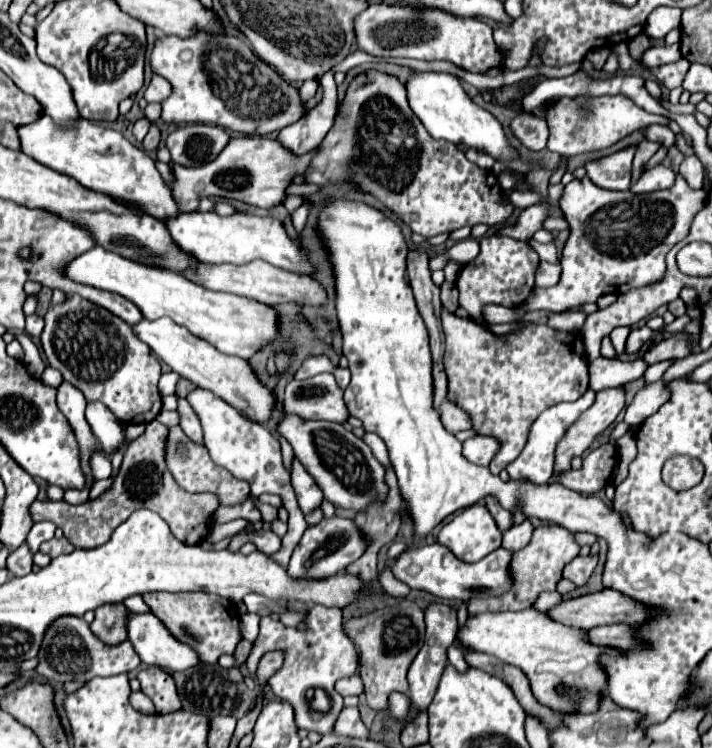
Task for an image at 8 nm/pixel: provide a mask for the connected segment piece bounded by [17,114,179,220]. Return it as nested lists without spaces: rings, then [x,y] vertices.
[[[43,114],[31,124],[17,126],[17,134],[21,152],[59,174],[77,180],[83,188],[131,202],[159,220],[165,218],[165,214],[179,212],[171,190],[155,168],[155,162],[143,150],[133,146],[121,132],[103,128],[89,120],[75,122],[73,126],[57,126],[47,114]]]

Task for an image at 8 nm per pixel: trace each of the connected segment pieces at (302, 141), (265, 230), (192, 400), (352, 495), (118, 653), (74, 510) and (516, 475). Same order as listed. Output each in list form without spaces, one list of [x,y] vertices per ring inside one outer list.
[[[329,70],[319,80],[323,88],[321,102],[313,106],[299,122],[295,122],[295,126],[283,128],[275,138],[295,156],[303,156],[315,150],[335,122],[333,114],[337,114],[337,84],[333,80],[333,74],[335,72]]]
[[[189,212],[189,214],[177,214],[173,218],[163,220],[173,244],[195,258],[197,262],[213,262],[213,264],[241,264],[251,260],[265,260],[277,268],[285,268],[291,272],[311,274],[313,268],[307,262],[307,252],[303,248],[297,248],[293,240],[287,236],[283,224],[275,218],[261,218],[253,214],[231,214],[231,216],[219,216],[217,212]]]
[[[197,388],[187,396],[187,400],[193,406],[193,410],[197,412],[199,420],[201,420],[201,426],[203,426],[203,432],[205,432],[205,446],[209,448],[209,454],[211,454],[213,462],[227,468],[235,478],[247,480],[249,486],[251,486],[253,496],[259,496],[259,494],[265,494],[265,492],[281,496],[281,500],[285,504],[285,510],[289,512],[289,528],[287,528],[287,534],[283,536],[283,550],[270,555],[270,558],[277,560],[277,562],[285,562],[285,566],[287,566],[289,558],[291,558],[291,552],[293,552],[293,546],[301,540],[301,536],[307,528],[307,522],[303,518],[303,512],[297,506],[295,492],[293,492],[293,486],[289,482],[289,472],[285,470],[285,466],[281,462],[279,442],[261,424],[247,422],[247,418],[243,418],[227,402],[213,400],[213,394],[209,390]]]
[[[283,414],[277,430],[281,436],[287,438],[287,442],[293,446],[295,458],[305,466],[305,470],[309,470],[309,474],[323,490],[325,498],[335,506],[357,512],[363,510],[369,502],[385,498],[385,468],[377,462],[377,458],[373,458],[371,448],[343,424],[301,420]]]
[[[59,618],[45,634],[45,642],[39,650],[37,672],[51,682],[69,682],[69,680],[91,680],[95,676],[115,676],[121,672],[131,672],[139,666],[139,658],[125,640],[121,646],[105,646],[91,634],[89,624],[83,618]]]
[[[153,420],[145,424],[145,432],[133,440],[123,456],[119,472],[113,476],[113,484],[107,492],[103,492],[99,498],[89,500],[81,506],[69,506],[67,502],[51,502],[51,500],[35,500],[29,506],[29,514],[33,522],[51,520],[55,526],[59,526],[65,534],[65,538],[75,548],[97,548],[109,540],[109,534],[125,522],[135,510],[147,508],[157,512],[169,526],[171,532],[187,546],[197,546],[205,540],[205,536],[211,530],[213,514],[219,508],[219,498],[215,494],[203,492],[203,494],[191,494],[185,492],[169,474],[165,464],[165,442],[167,442],[169,428],[163,426],[159,420]]]
[[[589,388],[585,392],[585,396],[581,396],[577,402],[557,404],[557,406],[543,411],[530,428],[525,448],[513,461],[513,464],[506,467],[511,480],[523,480],[523,482],[531,482],[531,484],[545,484],[553,474],[553,446],[557,444],[557,438],[561,438],[561,434],[565,434],[565,426],[569,426],[593,402],[595,402],[595,392]]]

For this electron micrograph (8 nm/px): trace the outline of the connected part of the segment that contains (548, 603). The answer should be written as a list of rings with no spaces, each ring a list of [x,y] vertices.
[[[557,591],[543,592],[537,598],[533,608],[546,612],[559,604],[561,600],[563,600],[562,596]]]

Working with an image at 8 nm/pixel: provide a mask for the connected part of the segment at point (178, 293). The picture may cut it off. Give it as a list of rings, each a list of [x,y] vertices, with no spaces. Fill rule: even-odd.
[[[93,246],[91,250],[73,258],[63,268],[63,274],[77,284],[85,284],[85,286],[91,286],[97,290],[121,294],[123,298],[137,304],[139,310],[143,312],[143,316],[149,320],[169,316],[173,322],[177,322],[179,326],[185,326],[191,334],[195,334],[199,338],[205,338],[205,334],[213,330],[215,340],[233,342],[233,346],[227,346],[227,344],[217,346],[217,350],[221,350],[221,352],[233,352],[235,356],[239,356],[241,344],[249,342],[249,358],[251,358],[261,348],[261,344],[275,340],[275,336],[277,336],[277,316],[275,316],[275,310],[271,310],[269,306],[265,306],[257,300],[251,300],[251,298],[205,290],[203,286],[197,286],[197,284],[189,282],[187,278],[181,278],[177,272],[121,258],[119,254],[107,252],[101,246]],[[235,318],[263,318],[263,334],[261,332],[255,334],[251,330],[249,340],[241,340],[239,334],[245,334],[241,324],[245,324],[245,322],[237,322]]]

